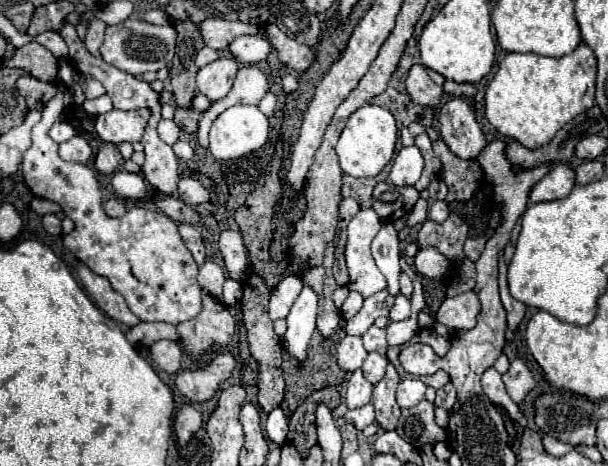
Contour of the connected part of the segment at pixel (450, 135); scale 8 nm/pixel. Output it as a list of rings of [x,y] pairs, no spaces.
[[[462,98],[448,100],[438,116],[438,132],[452,154],[462,160],[478,158],[486,146],[482,128],[478,126],[472,108]]]

